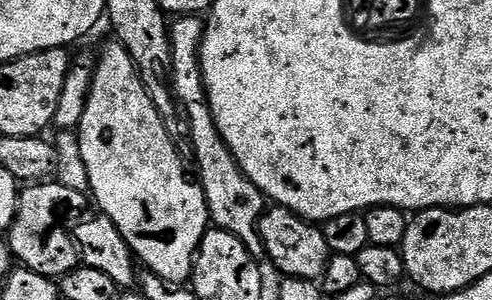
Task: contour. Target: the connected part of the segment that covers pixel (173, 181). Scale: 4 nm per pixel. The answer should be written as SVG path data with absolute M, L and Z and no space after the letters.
M109 40L109 43L102 48L101 55L98 56L97 60L95 59L95 65L92 69L93 83L90 86L89 99L86 102L86 110L83 112L79 129L76 131L79 148L82 149L83 164L86 166L87 180L90 181L88 193L91 195L92 201L93 198L97 201L96 209L105 214L111 220L111 224L115 224L115 228L119 228L119 232L123 232L123 240L127 240L127 244L134 252L136 261L146 271L161 277L168 284L188 283L193 277L193 263L197 260L197 250L201 247L205 231L210 229L211 226L207 200L200 181L193 179L192 182L189 179L189 174L185 171L185 162L181 159L184 158L182 151L178 150L177 143L171 140L151 96L147 94L147 88L143 86L143 80L135 68L135 60L131 60L127 48L123 48L123 44L119 41Z

